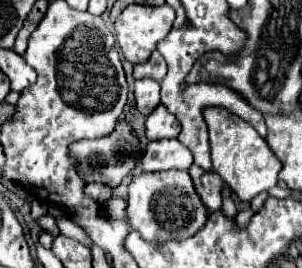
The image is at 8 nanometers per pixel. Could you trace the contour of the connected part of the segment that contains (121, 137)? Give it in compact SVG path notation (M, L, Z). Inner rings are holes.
M120 121L120 125L116 125L116 133L110 133L108 137L96 141L78 141L76 145L72 145L72 155L80 161L78 173L84 177L86 183L104 183L116 189L120 181L128 175L128 171L136 167L140 155L140 143L132 133L130 125Z

